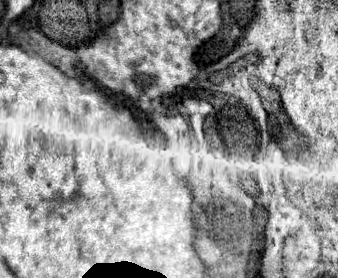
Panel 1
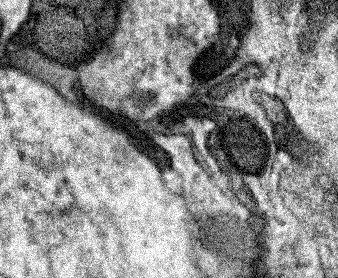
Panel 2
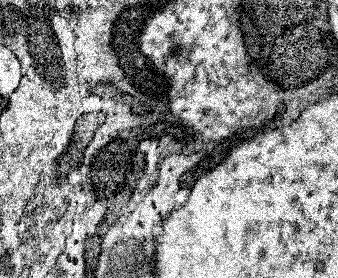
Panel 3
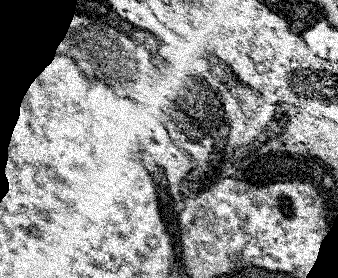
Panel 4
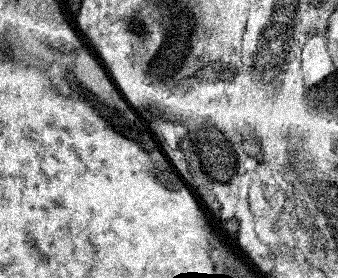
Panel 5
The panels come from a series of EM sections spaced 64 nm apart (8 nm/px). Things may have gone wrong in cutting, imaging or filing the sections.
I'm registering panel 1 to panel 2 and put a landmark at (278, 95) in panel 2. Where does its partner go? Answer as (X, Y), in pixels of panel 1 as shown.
(273, 84)

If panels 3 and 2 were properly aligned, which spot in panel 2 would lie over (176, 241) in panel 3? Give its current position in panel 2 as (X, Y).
(181, 217)

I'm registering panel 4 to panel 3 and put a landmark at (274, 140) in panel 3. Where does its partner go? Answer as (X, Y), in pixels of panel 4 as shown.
(162, 264)

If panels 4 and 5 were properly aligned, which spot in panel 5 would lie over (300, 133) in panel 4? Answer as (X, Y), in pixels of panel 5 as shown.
(217, 46)

